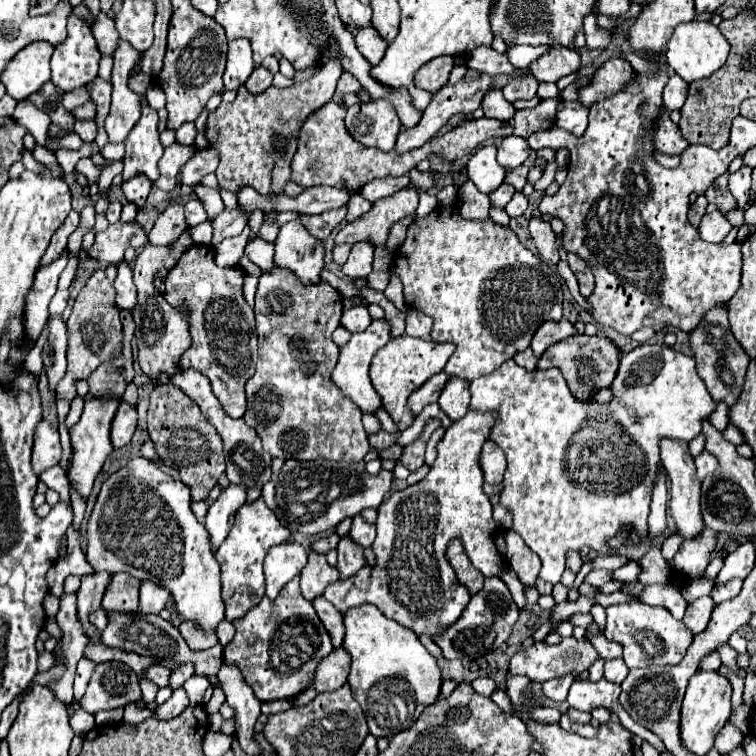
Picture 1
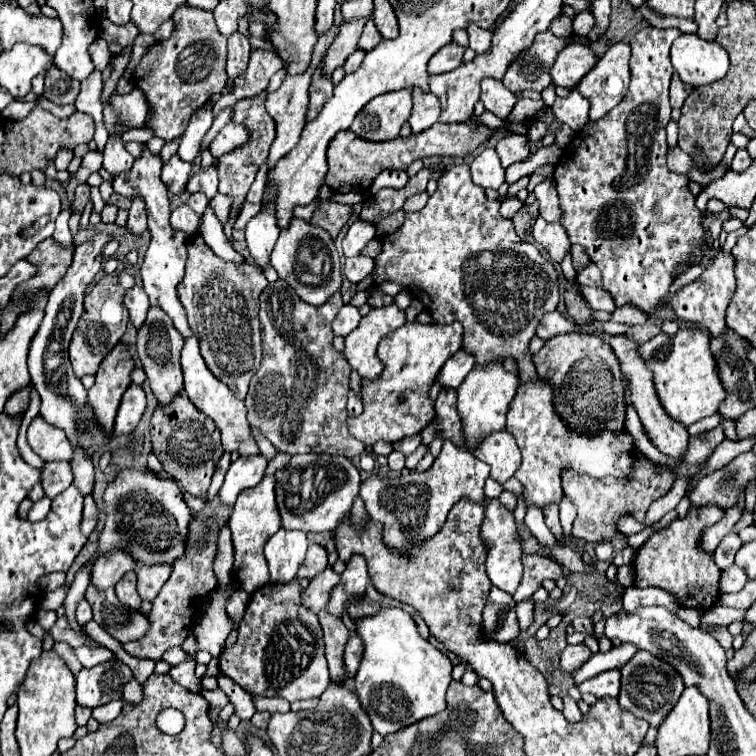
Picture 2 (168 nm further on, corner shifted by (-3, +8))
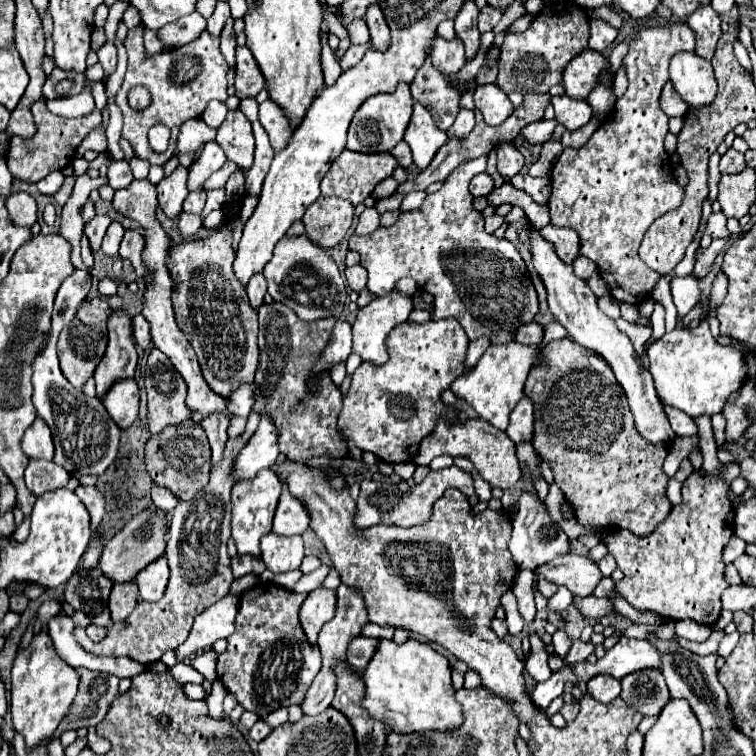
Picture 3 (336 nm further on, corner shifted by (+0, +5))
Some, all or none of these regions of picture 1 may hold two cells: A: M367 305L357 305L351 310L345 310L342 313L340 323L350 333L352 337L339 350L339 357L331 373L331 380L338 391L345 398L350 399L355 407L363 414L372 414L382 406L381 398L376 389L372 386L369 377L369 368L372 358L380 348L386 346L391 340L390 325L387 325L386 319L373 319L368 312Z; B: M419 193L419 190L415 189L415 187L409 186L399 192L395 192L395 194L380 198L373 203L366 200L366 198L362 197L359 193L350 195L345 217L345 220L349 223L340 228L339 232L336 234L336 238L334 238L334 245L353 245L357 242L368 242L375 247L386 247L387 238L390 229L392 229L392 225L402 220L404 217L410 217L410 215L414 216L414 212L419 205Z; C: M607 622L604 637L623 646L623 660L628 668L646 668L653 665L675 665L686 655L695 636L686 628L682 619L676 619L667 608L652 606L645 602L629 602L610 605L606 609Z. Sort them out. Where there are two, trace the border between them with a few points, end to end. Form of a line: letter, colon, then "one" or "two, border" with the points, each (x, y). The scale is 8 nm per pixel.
A: two, border (373, 319), (363, 331), (352, 334)
B: two, border (373, 203), (368, 211), (354, 220), (348, 221)
C: one

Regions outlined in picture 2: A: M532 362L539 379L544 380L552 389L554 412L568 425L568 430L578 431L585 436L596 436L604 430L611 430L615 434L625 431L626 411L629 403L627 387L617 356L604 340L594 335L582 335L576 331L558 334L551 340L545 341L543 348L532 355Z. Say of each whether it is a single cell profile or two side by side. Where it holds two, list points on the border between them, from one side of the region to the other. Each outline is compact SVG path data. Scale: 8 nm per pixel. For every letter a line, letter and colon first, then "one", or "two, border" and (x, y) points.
A: one

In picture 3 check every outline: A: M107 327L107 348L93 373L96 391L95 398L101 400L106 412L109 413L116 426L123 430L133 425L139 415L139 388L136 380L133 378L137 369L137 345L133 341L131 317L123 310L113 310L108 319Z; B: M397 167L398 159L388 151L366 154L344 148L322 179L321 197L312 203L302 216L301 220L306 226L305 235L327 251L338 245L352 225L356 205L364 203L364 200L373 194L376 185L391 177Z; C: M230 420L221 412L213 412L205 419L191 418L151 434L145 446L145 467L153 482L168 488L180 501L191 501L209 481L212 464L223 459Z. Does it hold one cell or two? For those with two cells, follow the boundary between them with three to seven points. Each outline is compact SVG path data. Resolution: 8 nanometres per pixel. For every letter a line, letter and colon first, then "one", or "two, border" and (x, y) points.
A: two, border (132, 378), (117, 380), (105, 393), (102, 400)
B: two, border (321, 196), (338, 196), (346, 199), (354, 207)
C: two, border (200, 419), (202, 430), (209, 442), (211, 450), (210, 460), (213, 463)

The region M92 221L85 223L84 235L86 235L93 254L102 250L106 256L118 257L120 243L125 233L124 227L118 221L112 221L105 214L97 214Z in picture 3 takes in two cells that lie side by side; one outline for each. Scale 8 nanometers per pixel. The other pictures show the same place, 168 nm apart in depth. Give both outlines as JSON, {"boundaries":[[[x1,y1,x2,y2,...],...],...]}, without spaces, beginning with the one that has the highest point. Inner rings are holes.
{"boundaries":[[[97,214,92,221,85,223,84,235,86,235,93,254,97,254,101,250,101,243,103,237,108,230,108,227,112,224,110,216,105,214]],[[112,221,101,243,101,250,106,256,118,257,120,243,125,233,124,227,118,221]]]}

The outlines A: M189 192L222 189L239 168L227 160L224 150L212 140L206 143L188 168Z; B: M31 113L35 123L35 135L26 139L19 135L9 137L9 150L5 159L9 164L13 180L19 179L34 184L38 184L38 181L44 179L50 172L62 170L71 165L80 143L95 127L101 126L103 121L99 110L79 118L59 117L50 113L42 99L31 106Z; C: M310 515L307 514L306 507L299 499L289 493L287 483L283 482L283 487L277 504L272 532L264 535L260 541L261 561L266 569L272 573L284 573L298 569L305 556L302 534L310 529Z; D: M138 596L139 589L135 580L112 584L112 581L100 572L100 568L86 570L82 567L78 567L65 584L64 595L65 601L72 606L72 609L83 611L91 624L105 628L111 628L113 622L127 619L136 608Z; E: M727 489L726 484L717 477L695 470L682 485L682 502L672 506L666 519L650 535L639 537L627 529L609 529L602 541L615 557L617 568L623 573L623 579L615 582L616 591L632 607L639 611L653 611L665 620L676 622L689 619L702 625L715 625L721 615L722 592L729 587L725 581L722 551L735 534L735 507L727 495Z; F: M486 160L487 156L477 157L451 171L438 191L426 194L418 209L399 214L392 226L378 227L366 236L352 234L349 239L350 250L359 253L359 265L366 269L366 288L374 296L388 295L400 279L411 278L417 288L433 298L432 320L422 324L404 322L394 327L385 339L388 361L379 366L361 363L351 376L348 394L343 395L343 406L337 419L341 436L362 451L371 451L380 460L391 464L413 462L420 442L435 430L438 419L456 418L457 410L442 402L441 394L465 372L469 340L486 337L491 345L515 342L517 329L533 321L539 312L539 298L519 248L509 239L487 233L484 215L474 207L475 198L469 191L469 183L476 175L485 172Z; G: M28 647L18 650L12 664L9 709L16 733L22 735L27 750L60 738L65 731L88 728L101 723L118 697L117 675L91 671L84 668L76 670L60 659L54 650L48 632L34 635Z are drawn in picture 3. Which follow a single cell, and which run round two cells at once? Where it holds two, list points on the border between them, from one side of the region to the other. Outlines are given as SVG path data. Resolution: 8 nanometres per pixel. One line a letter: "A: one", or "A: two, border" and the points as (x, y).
A: two, border (227, 160), (203, 183), (205, 190)
B: one
C: two, border (272, 532), (280, 535), (298, 534), (300, 536)
D: two, border (113, 584), (107, 599), (107, 607), (112, 622)
E: one
F: two, border (432, 320), (452, 317), (462, 327), (464, 334), (469, 339)
G: two, border (75, 670), (78, 675), (77, 691), (68, 712), (58, 724), (53, 737)

